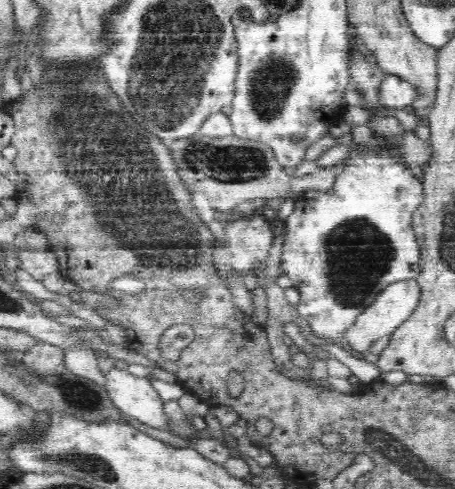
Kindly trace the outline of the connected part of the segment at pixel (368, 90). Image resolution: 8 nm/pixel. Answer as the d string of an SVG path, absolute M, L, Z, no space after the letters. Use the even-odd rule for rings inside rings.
M351 51L351 58L351 82L357 85L367 103L376 106L373 96L384 73L375 67L374 61L368 62L359 52L353 55Z

